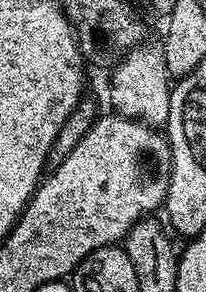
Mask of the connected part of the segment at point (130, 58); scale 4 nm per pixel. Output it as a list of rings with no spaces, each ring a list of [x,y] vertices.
[[[138,43],[126,54],[124,58],[112,69],[113,81],[109,84],[109,100],[113,103],[112,111],[118,116],[126,116],[128,120],[140,120],[151,128],[164,129],[169,123],[169,94],[171,91],[171,77],[165,68],[165,55],[161,44]]]

